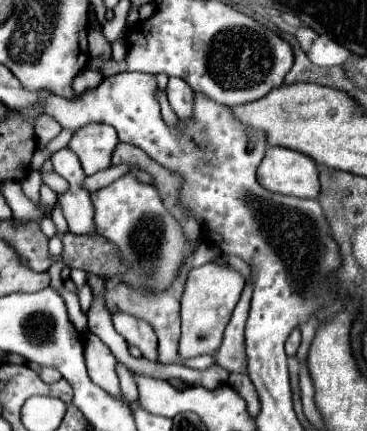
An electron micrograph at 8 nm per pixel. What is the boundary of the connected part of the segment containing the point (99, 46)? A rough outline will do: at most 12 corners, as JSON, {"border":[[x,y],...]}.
{"border":[[97,25],[89,27],[89,55],[111,57],[111,45]]}

